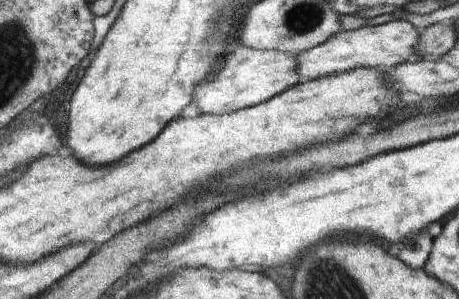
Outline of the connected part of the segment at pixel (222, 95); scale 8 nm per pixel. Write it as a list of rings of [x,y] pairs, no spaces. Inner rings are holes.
[[[242,45],[224,57],[211,76],[195,86],[194,101],[203,114],[221,115],[267,102],[277,94],[302,82],[295,56],[279,50],[261,50]]]

